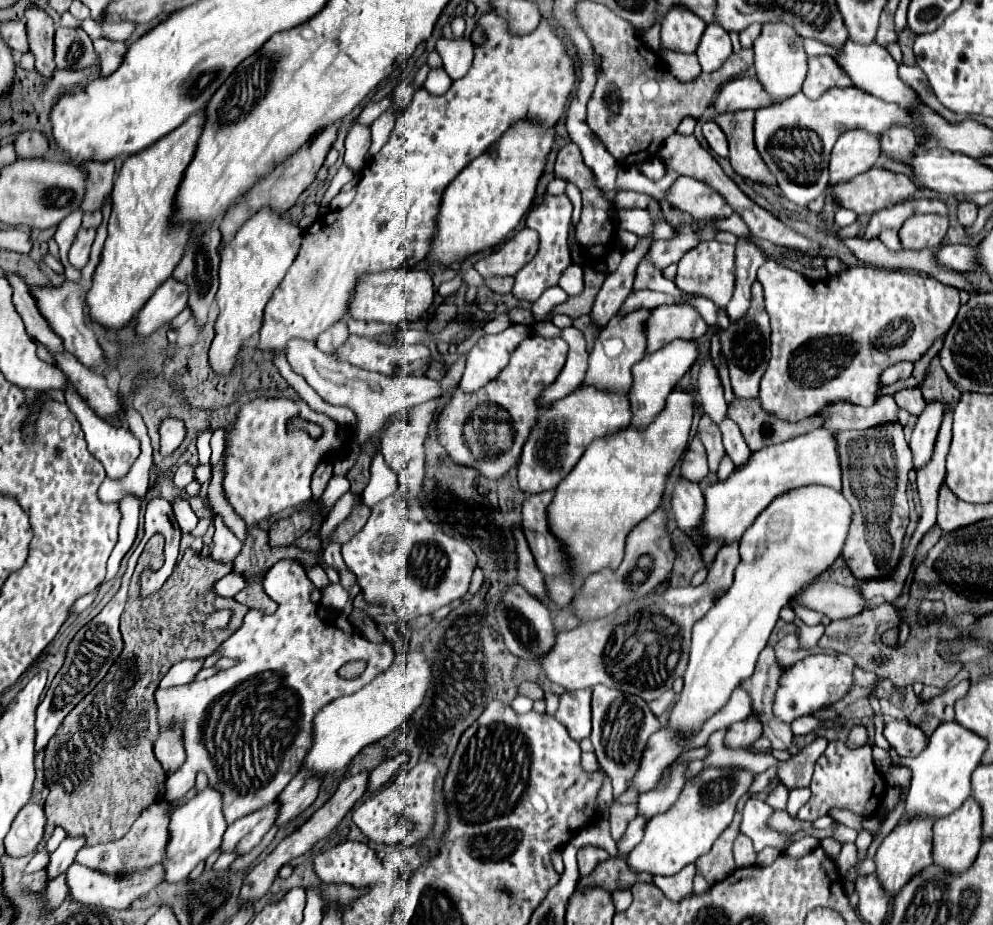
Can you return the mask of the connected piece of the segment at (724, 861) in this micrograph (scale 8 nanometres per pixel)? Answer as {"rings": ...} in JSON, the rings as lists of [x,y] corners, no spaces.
{"rings":[[[743,795],[737,803],[737,811],[735,817],[731,821],[731,825],[719,835],[719,839],[715,841],[713,849],[705,855],[701,855],[695,863],[697,863],[697,871],[705,877],[705,881],[709,885],[719,883],[719,879],[725,879],[727,875],[731,875],[731,871],[735,871],[735,861],[733,861],[733,853],[731,853],[731,845],[739,833],[739,825],[741,825],[741,809],[743,803],[747,801],[749,795]]]}

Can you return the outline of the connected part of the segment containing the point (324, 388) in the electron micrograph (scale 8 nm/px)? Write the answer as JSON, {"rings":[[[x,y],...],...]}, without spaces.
{"rings":[[[293,339],[293,343],[287,347],[287,361],[291,363],[293,371],[303,375],[307,383],[325,401],[329,401],[331,405],[345,405],[357,413],[358,426],[355,430],[355,440],[359,446],[375,431],[379,431],[391,415],[403,413],[413,405],[419,405],[423,401],[441,395],[437,381],[425,375],[381,375],[375,371],[365,371],[361,367],[337,359],[333,353],[323,353],[315,343],[307,343],[301,339]]]}

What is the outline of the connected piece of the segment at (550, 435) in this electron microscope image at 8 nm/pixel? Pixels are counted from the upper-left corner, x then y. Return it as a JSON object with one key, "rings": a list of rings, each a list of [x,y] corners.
{"rings":[[[579,387],[571,395],[557,399],[541,411],[519,461],[519,487],[525,493],[541,493],[555,489],[563,477],[575,467],[591,441],[623,431],[631,421],[627,395],[597,391],[595,387]]]}

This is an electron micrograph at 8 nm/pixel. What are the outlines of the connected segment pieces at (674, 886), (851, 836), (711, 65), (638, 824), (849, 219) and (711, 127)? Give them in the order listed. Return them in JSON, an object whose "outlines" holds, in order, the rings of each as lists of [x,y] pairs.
{"outlines":[[[[687,865],[683,871],[671,875],[671,877],[653,877],[653,883],[665,893],[671,901],[683,901],[693,893],[693,865]]],[[[838,824],[834,833],[834,838],[842,843],[854,843],[858,832],[843,824]]],[[[717,23],[707,25],[701,43],[697,47],[697,57],[703,67],[703,73],[713,73],[717,71],[733,53],[729,31],[719,27]]],[[[637,815],[637,817],[629,823],[627,831],[625,831],[623,837],[617,841],[617,853],[619,853],[617,857],[629,855],[629,851],[633,851],[633,847],[639,845],[639,841],[643,839],[643,827],[645,827],[645,823],[647,823],[647,819],[643,819],[641,815]]],[[[839,209],[839,211],[835,213],[835,223],[837,223],[839,227],[851,225],[851,223],[855,223],[855,219],[857,219],[857,215],[855,215],[853,211],[849,211],[849,209]]],[[[705,121],[703,123],[703,135],[709,141],[709,145],[711,145],[711,149],[713,149],[715,155],[719,155],[719,157],[727,157],[729,155],[727,137],[723,135],[723,131],[713,121]]]]}

